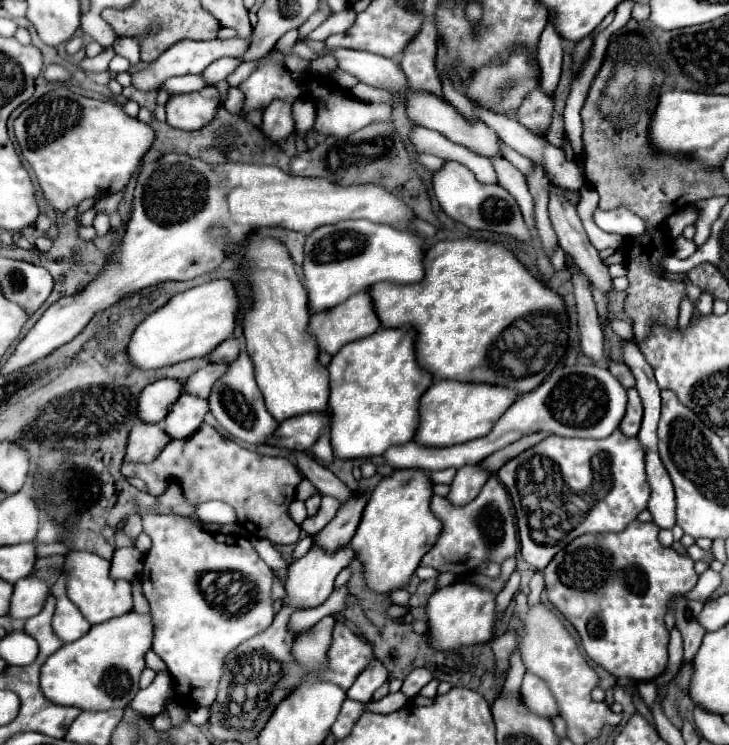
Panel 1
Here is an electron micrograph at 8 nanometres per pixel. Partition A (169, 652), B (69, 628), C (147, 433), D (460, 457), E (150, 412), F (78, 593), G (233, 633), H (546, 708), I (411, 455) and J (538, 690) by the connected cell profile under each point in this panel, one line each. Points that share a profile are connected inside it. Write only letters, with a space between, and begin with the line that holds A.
A G
B
C
D I
E
F
H J

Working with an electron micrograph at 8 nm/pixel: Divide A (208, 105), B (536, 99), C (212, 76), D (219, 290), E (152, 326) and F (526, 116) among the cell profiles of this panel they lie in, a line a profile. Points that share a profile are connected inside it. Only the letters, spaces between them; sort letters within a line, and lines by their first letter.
A
B F
C
D E

